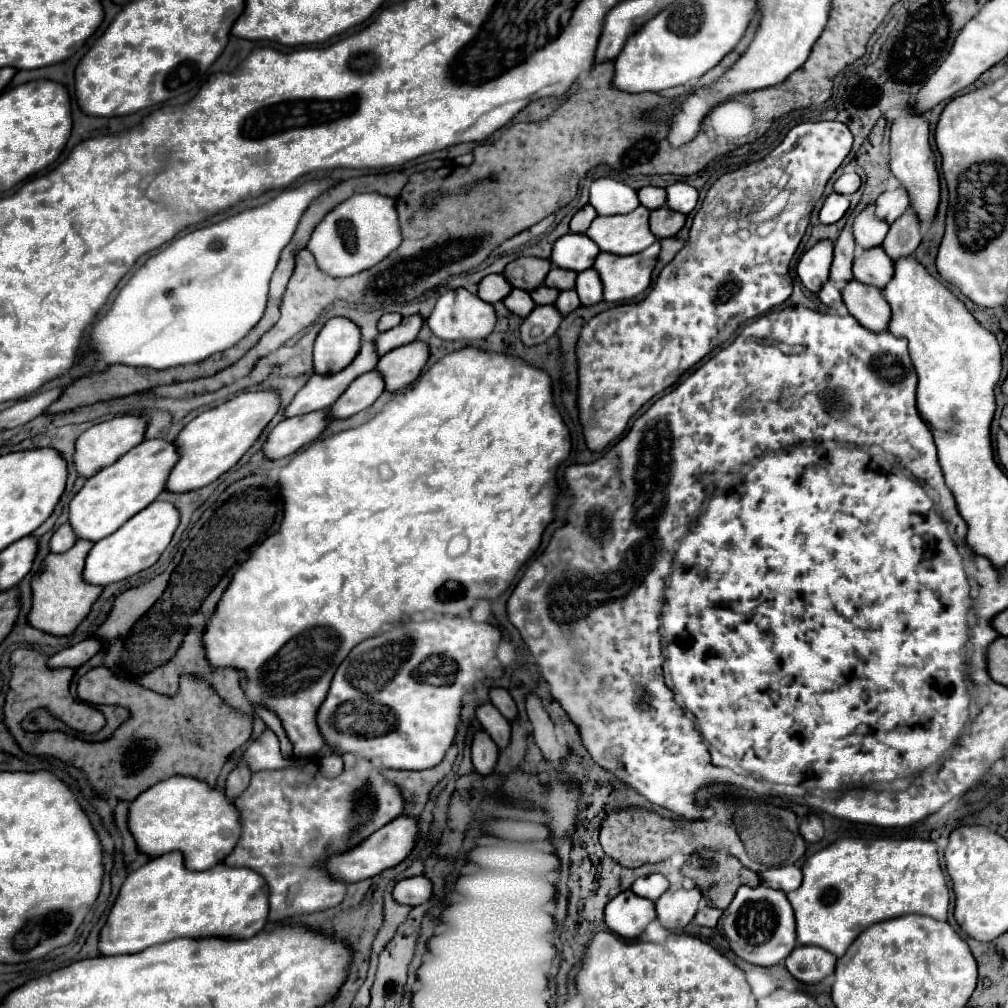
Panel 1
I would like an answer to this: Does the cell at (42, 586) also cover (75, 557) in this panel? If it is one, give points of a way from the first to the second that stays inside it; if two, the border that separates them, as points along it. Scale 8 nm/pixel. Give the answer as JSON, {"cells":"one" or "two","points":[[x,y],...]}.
{"cells":"one","points":[[46,588]]}

